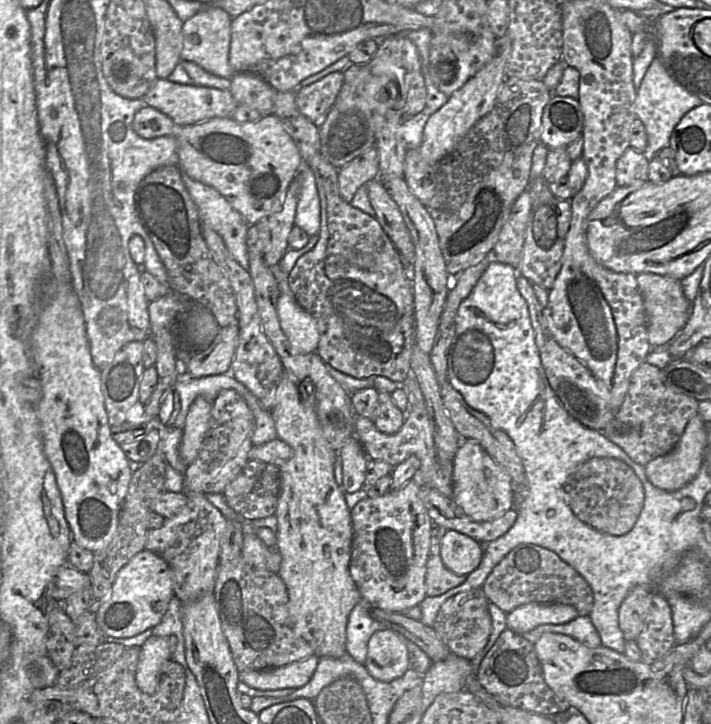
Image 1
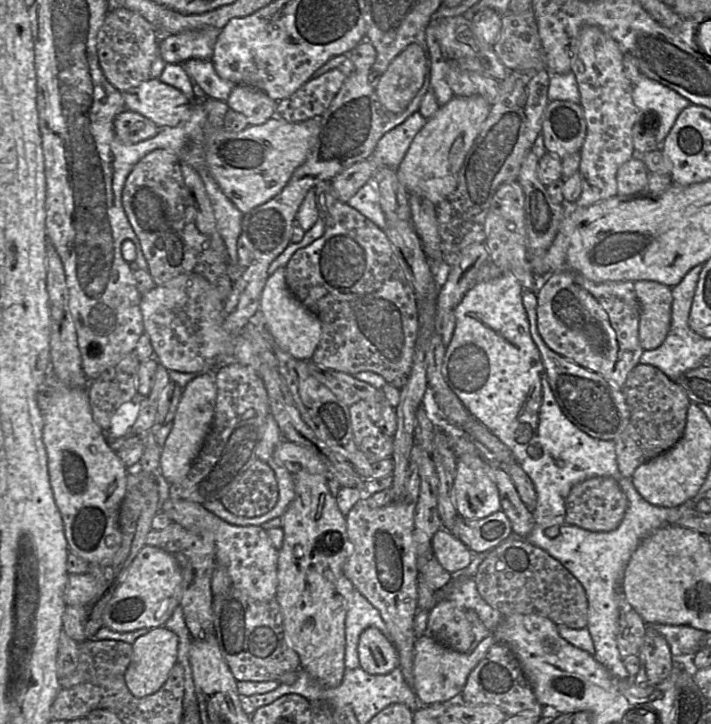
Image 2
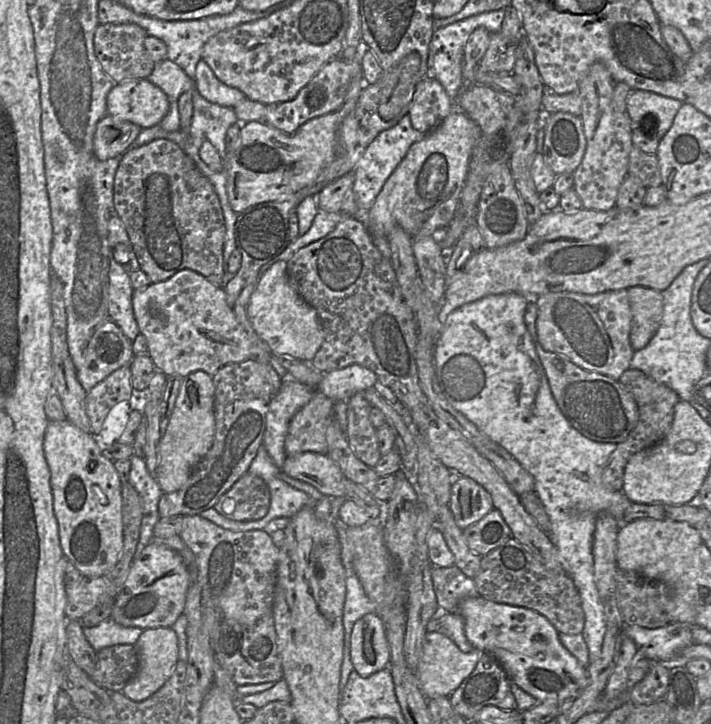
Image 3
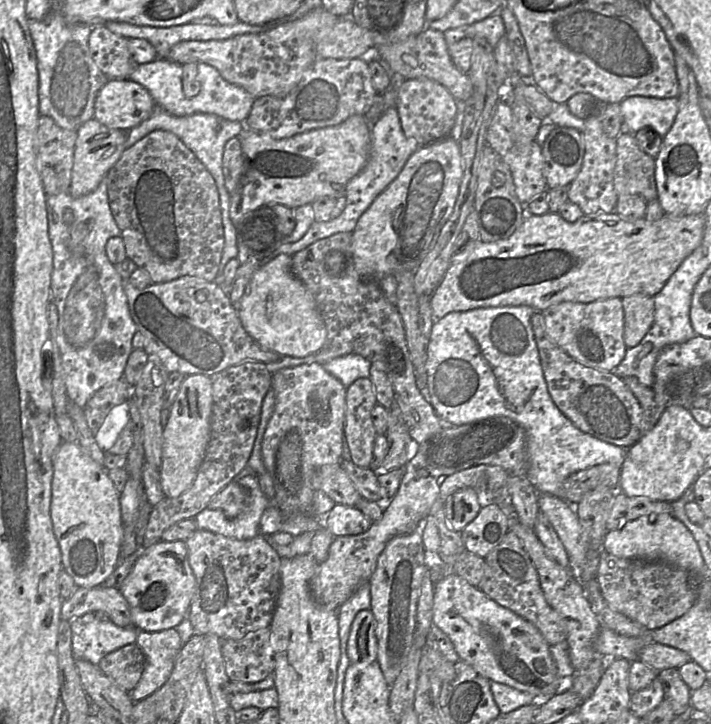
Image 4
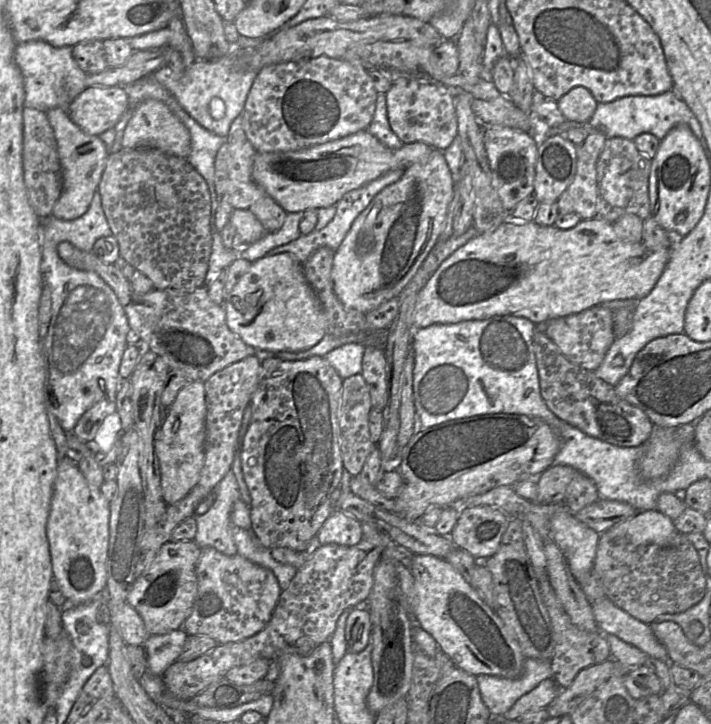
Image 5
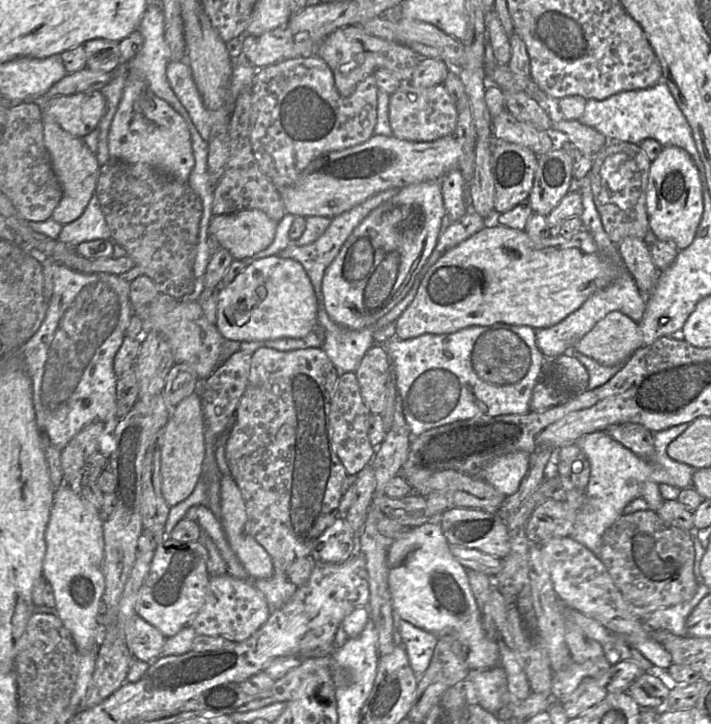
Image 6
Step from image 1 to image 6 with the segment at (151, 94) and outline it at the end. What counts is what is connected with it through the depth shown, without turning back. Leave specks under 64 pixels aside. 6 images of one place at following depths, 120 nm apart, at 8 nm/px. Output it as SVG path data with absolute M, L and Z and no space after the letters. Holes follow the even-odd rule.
M100 90L50 97L41 105L42 118L43 113L48 113L63 130L79 138L87 136L97 128L107 108L106 99Z

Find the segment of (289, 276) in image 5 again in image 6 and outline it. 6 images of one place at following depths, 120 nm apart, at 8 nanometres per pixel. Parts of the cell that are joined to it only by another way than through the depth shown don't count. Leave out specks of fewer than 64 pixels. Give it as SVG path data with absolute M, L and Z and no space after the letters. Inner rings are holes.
M277 255L247 265L234 280L221 286L216 327L226 340L246 341L303 338L317 328L318 299L303 266Z

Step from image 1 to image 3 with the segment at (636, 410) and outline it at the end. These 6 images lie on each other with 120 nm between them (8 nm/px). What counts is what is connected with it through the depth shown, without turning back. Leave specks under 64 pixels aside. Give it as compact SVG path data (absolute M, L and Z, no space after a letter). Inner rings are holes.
M629 368L622 373L618 381L633 395L638 406L639 418L627 439L617 444L603 467L602 482L611 491L622 490L625 467L631 456L657 444L668 434L674 419L675 405L680 400L674 390L656 382L640 370Z

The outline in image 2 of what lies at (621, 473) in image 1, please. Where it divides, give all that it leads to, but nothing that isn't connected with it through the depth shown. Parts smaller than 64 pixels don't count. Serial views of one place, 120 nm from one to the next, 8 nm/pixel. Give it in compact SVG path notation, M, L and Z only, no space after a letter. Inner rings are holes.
M594 477L575 485L565 501L566 520L593 532L609 532L618 528L626 509L628 501L617 482L610 477Z

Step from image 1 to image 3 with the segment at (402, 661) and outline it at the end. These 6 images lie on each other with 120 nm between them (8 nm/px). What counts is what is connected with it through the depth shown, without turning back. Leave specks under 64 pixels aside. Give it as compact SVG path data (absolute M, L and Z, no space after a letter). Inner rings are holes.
M378 613L366 614L354 624L350 657L354 670L363 676L388 667L391 652L385 625Z

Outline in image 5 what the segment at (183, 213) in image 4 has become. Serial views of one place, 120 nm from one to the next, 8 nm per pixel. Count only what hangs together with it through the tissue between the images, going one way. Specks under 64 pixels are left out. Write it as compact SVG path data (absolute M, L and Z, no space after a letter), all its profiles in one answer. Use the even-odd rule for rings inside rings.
M123 148L117 153L110 154L101 181L98 186L101 195L102 207L111 228L112 235L119 244L120 256L132 265L136 270L148 277L155 289L173 289L183 292L193 292L198 287L204 286L209 259L212 251L211 220L211 197L205 179L194 169L188 159L166 154L152 148Z

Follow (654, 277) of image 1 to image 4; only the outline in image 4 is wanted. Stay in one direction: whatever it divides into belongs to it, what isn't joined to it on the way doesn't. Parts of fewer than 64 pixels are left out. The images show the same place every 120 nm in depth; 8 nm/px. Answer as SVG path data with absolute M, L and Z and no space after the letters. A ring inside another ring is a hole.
M635 294L622 298L624 311L624 342L627 348L638 345L654 321L652 296Z

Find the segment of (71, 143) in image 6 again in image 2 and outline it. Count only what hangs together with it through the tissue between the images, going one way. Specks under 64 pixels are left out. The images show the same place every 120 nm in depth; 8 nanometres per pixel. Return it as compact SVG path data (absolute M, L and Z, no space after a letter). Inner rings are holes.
M130 110L118 114L113 124L118 139L129 144L152 138L161 129L150 119Z

